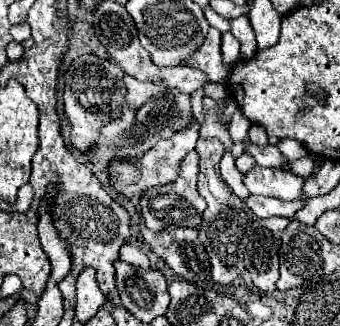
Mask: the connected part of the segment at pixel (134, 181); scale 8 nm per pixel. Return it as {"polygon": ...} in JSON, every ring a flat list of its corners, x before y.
{"polygon":[[193,123,187,131,181,131,181,133,175,133,173,139,169,141,163,141,163,147,157,149,149,149,141,161,111,161,111,167,109,167,109,175,111,175,111,183,113,183,113,189,123,195,125,199,133,199,133,197,143,197,145,191,149,191,151,187,157,187,157,185,167,185,171,181,175,181,179,177,179,167,181,167,181,159,191,151,195,149,195,143,199,139,199,125]]}

